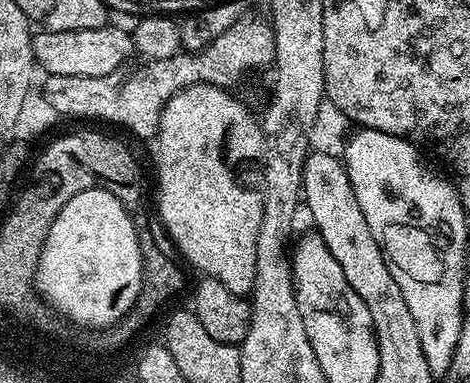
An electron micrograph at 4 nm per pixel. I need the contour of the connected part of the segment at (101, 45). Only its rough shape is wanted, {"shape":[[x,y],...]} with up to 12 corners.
{"shape":[[129,29],[40,30],[48,76],[98,78],[133,59]]}

